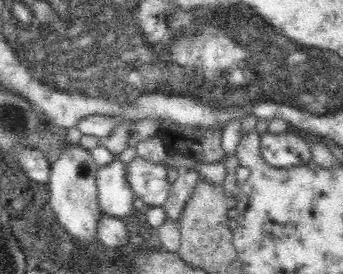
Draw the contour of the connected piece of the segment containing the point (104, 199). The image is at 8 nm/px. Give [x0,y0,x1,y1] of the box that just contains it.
[97,157,136,218]

